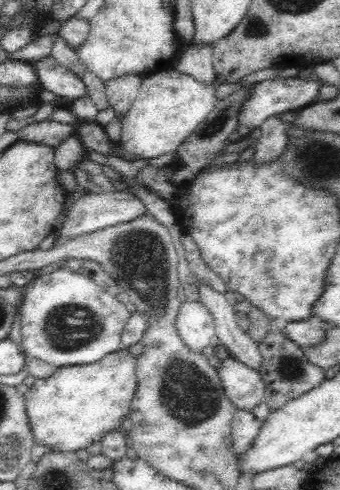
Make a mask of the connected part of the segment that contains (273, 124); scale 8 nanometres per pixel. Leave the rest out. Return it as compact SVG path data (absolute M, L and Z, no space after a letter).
M273 114L259 126L261 136L255 144L256 155L251 159L256 164L269 164L270 160L279 157L284 152L288 142L285 130L289 123L283 121L279 115Z

